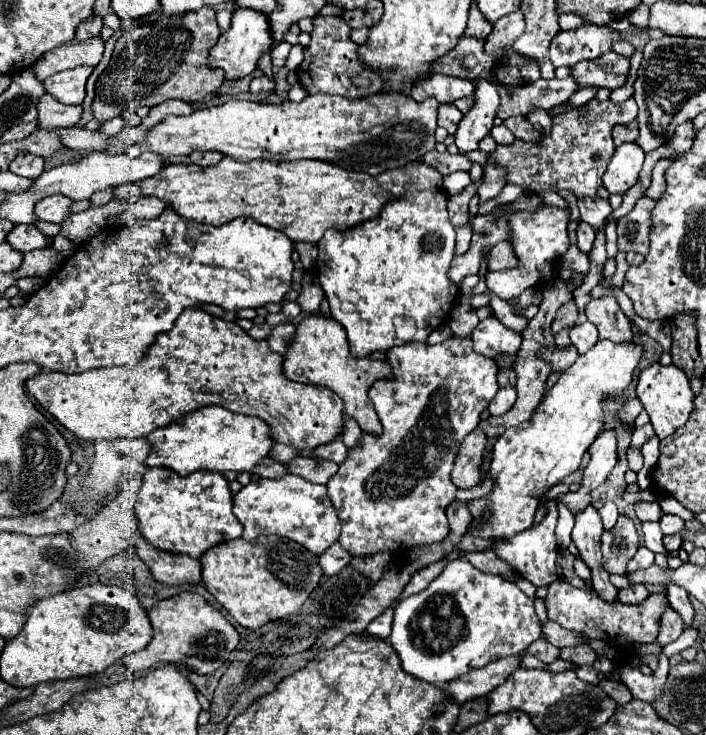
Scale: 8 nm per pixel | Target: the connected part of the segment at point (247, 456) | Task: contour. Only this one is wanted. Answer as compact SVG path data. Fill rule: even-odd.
M205 406L187 414L183 422L173 422L171 426L153 430L147 436L147 442L151 444L151 452L145 466L173 468L177 474L191 474L195 470L247 472L267 458L273 446L269 426L263 420L235 414L221 406Z

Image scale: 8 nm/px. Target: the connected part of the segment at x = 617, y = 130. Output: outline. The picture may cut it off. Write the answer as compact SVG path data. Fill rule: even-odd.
M637 120L629 122L629 124L617 124L613 128L613 142L615 146L621 146L621 142L633 142L639 134L639 128L637 128Z

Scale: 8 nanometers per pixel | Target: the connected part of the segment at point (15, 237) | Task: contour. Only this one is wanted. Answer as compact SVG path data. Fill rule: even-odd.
M25 224L25 226L15 226L7 238L7 244L11 244L11 248L19 250L19 252L31 252L31 250L39 250L39 248L47 248L49 238L43 236L33 224Z

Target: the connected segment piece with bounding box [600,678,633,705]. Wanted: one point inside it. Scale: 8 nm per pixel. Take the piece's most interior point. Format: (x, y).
(620, 693)

